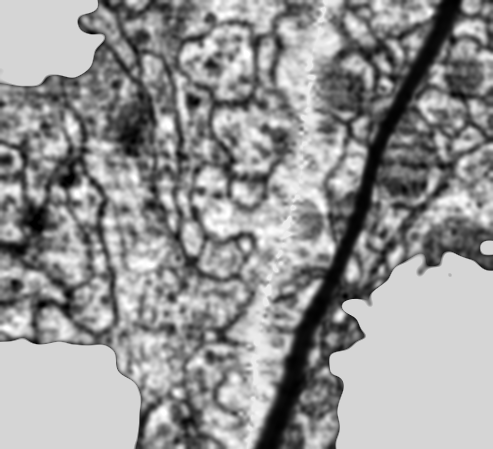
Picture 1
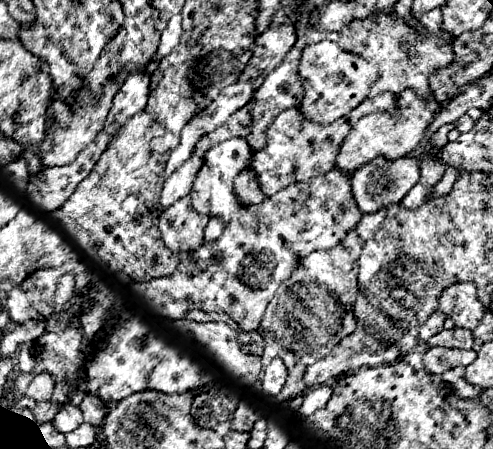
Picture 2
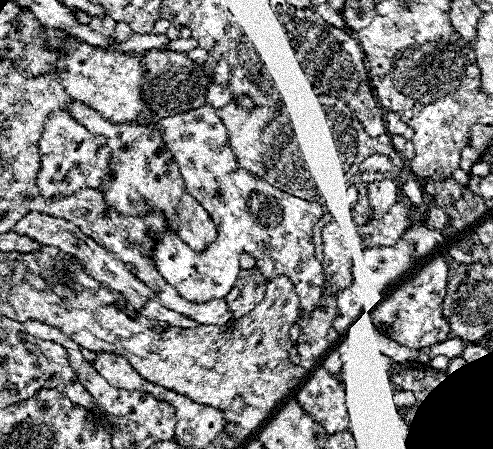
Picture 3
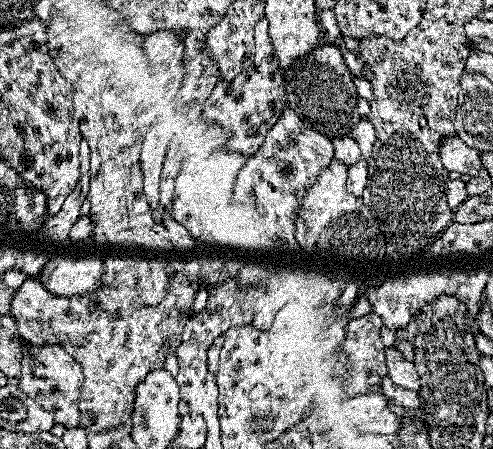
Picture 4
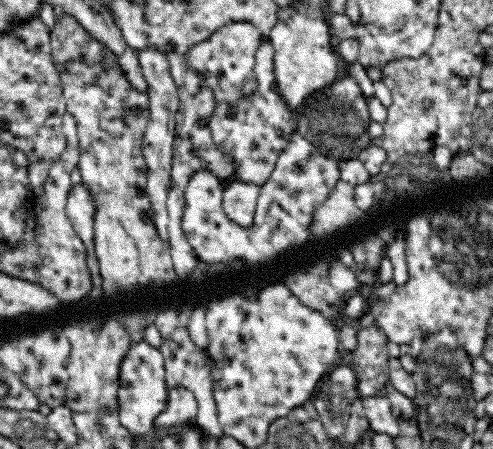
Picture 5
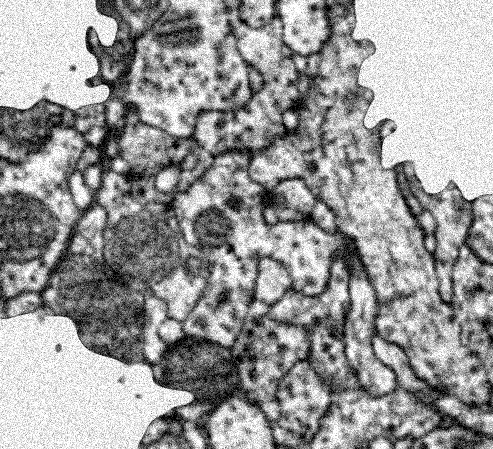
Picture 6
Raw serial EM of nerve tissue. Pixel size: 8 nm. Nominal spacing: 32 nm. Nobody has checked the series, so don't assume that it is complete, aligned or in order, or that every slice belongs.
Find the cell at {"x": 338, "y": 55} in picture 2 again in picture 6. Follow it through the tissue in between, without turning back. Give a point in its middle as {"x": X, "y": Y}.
{"x": 303, "y": 396}

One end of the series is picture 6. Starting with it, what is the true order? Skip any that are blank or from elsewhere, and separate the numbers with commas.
6, 4, 5, 3, 1, 2

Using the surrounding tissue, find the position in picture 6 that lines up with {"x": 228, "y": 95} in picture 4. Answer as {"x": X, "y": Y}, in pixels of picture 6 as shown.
{"x": 294, "y": 348}

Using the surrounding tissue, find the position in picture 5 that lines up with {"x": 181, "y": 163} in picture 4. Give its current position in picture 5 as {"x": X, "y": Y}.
{"x": 189, "y": 174}

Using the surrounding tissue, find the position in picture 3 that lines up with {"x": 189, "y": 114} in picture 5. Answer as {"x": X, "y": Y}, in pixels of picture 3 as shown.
{"x": 92, "y": 220}

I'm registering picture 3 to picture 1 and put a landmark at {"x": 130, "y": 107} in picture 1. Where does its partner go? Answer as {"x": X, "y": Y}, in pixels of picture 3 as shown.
{"x": 53, "y": 269}

